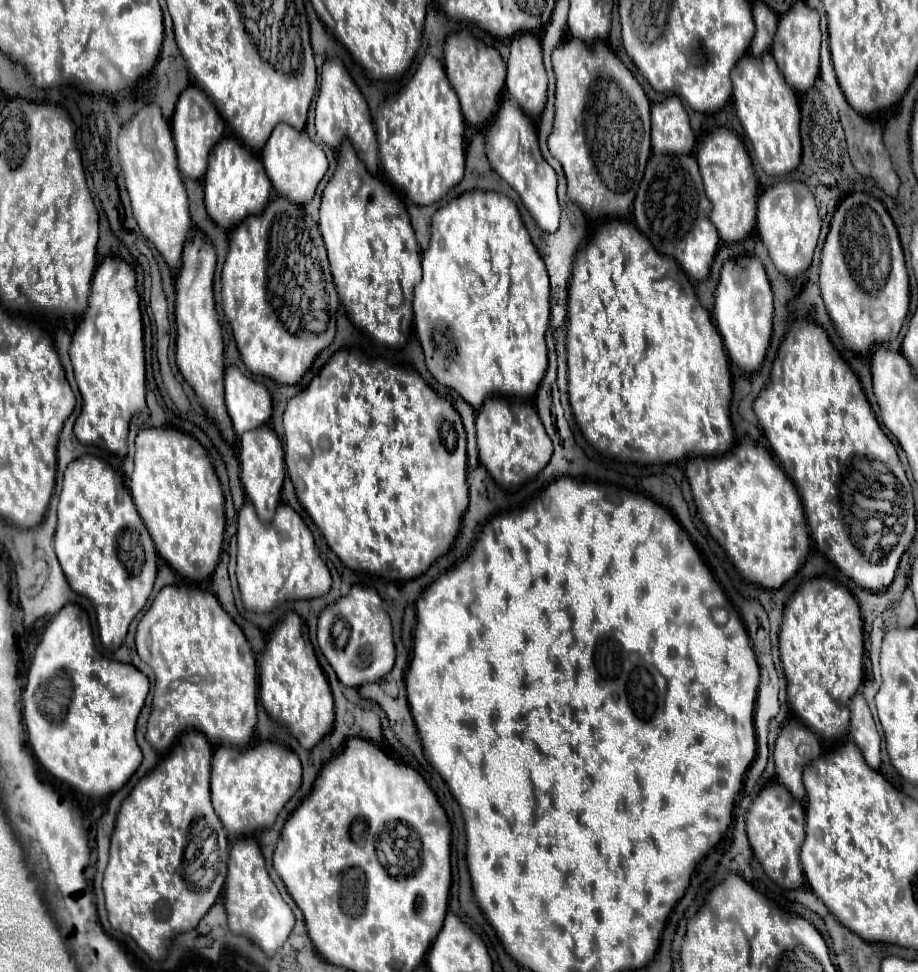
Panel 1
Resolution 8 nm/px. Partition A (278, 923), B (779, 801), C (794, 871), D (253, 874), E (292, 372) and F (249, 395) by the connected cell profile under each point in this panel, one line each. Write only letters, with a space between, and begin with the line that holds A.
A D
B C
E
F

